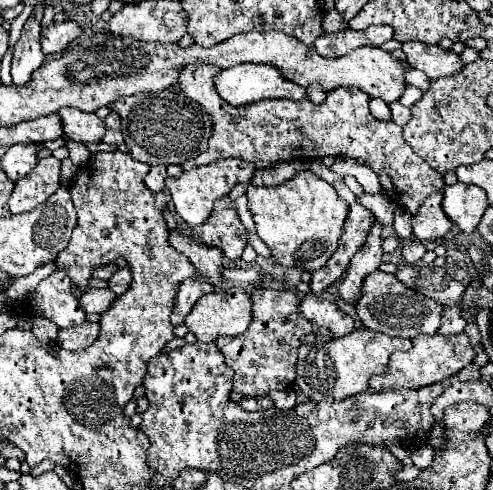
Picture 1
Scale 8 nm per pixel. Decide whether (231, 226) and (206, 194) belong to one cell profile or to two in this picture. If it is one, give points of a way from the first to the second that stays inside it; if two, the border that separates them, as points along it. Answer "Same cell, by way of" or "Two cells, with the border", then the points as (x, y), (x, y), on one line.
Two cells, with the border (192, 228), (195, 228), (200, 224), (204, 224), (204, 222), (208, 220), (210, 214), (212, 213), (214, 202), (228, 195)

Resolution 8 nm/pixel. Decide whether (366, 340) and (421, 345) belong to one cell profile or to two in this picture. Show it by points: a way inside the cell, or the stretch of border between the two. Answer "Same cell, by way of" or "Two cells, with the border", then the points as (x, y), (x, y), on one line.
Two cells, with the border (369, 389), (370, 378), (385, 372), (390, 356), (395, 351), (411, 350), (412, 341)

